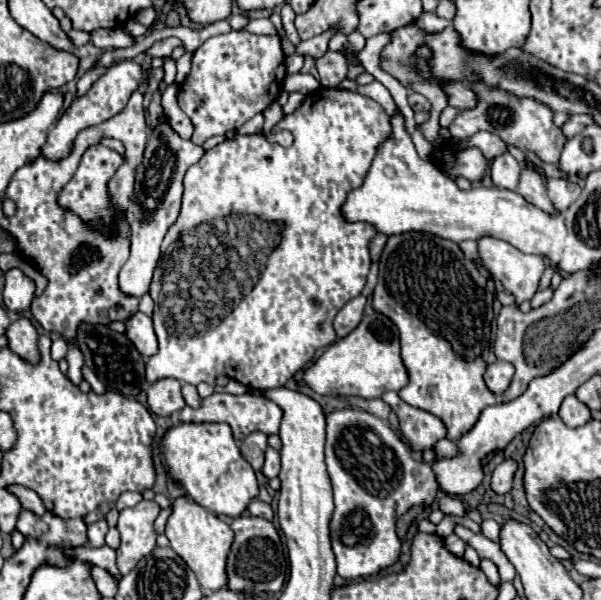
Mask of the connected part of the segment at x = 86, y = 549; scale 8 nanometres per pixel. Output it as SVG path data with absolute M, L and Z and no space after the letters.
M82 546L82 548L72 548L66 552L72 560L88 560L104 570L108 570L108 574L112 574L116 580L120 580L120 572L116 566L116 552L110 546L102 546L102 548L92 548L92 546Z

